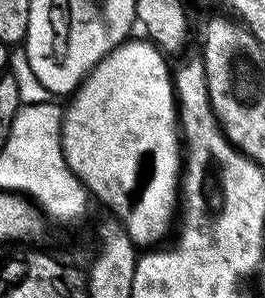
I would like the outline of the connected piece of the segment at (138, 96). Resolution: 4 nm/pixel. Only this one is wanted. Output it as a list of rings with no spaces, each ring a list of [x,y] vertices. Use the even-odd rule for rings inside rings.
[[[129,39],[123,45],[116,46],[111,49],[106,56],[95,65],[84,78],[79,89],[71,94],[72,101],[62,113],[62,136],[64,138],[64,158],[68,161],[68,166],[74,170],[77,177],[80,178],[84,188],[88,190],[93,198],[96,197],[102,204],[106,205],[113,213],[111,213],[127,230],[133,245],[137,247],[152,247],[157,243],[163,242],[164,236],[168,233],[168,228],[173,228],[174,218],[178,213],[178,194],[182,189],[182,130],[178,120],[178,102],[176,100],[176,87],[174,84],[174,73],[168,69],[169,58],[165,56],[161,50],[157,49],[151,41],[141,39]]]

